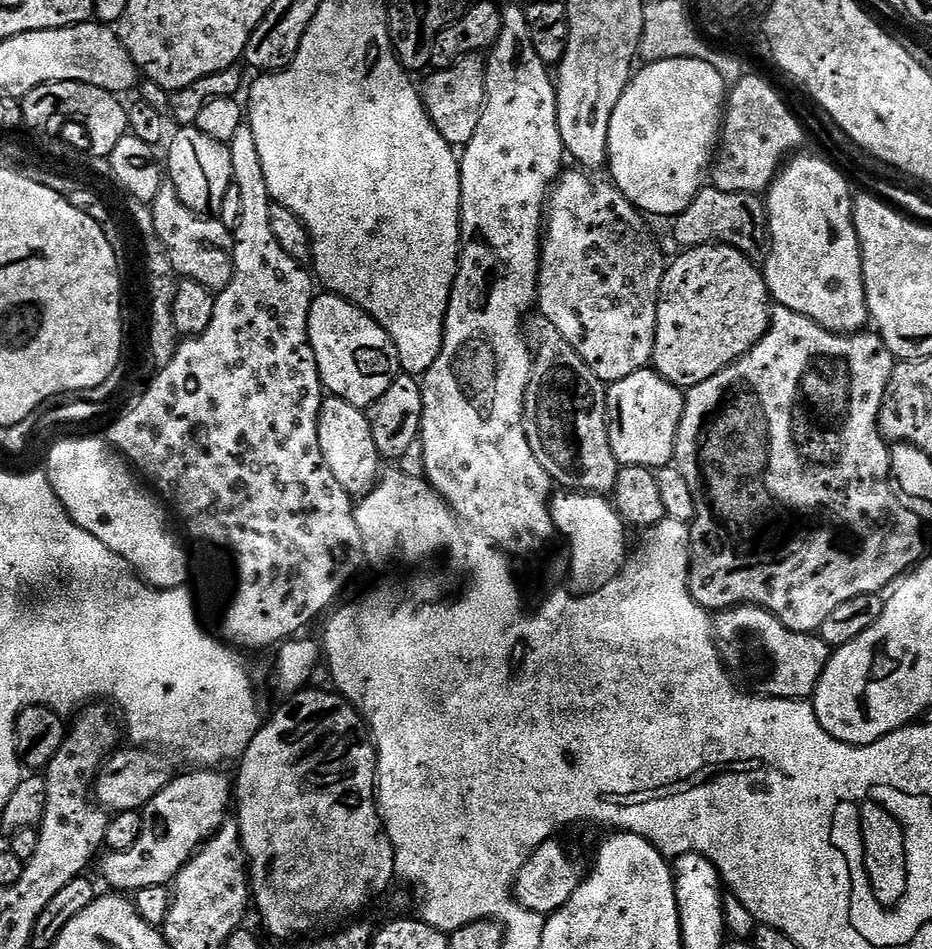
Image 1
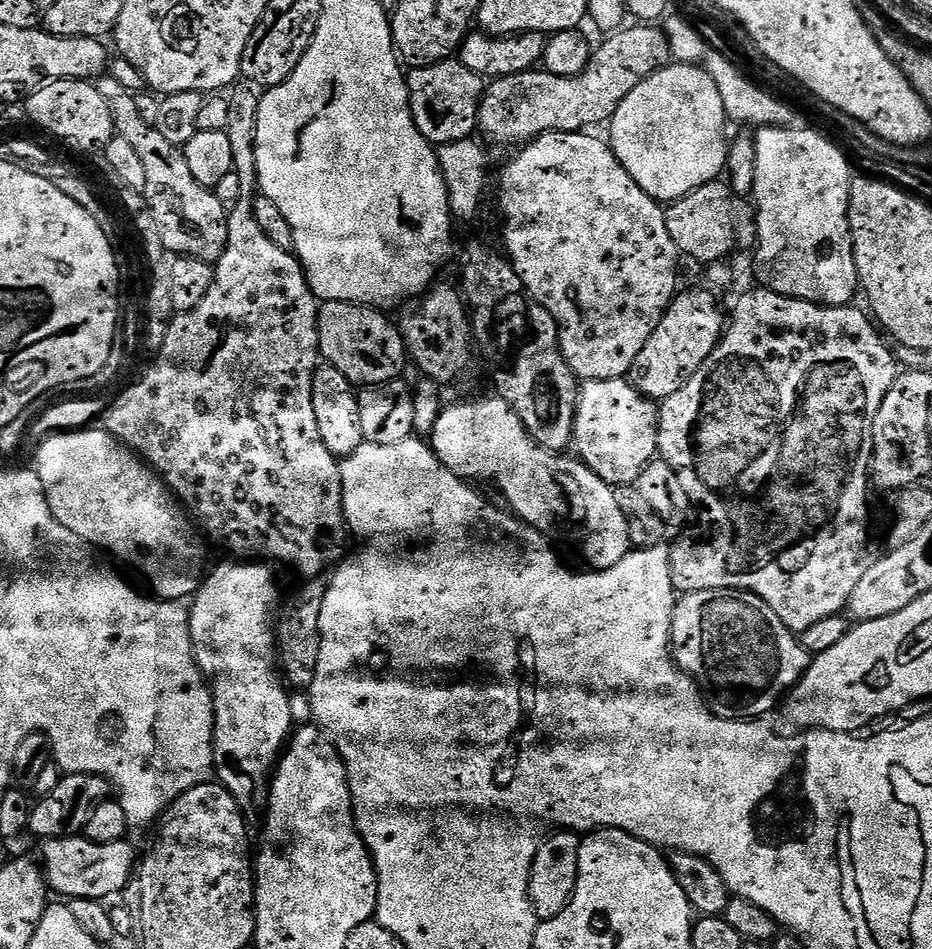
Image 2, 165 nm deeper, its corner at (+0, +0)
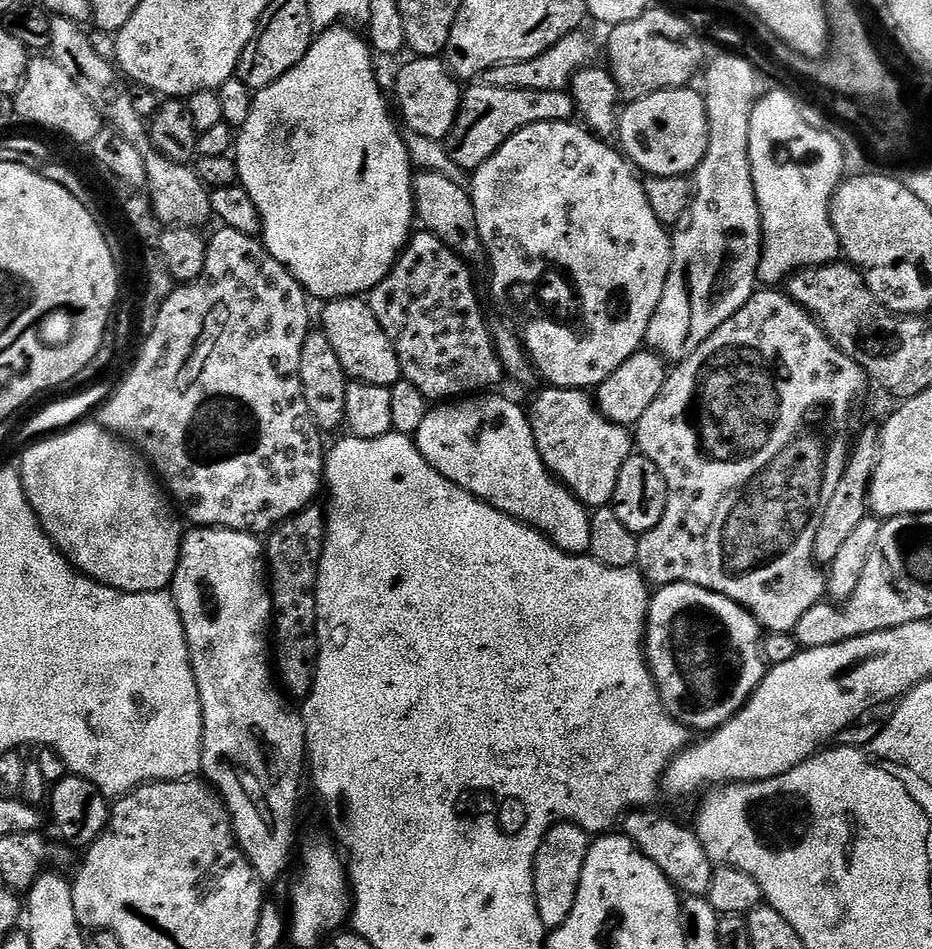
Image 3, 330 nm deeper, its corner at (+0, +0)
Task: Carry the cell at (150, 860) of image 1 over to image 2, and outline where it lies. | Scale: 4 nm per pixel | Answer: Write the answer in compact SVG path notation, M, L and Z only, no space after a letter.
M63 836L61 840L45 840L44 879L48 881L48 887L60 898L73 900L74 898L90 898L103 901L104 896L112 896L120 892L128 884L128 879L133 879L138 868L136 860L136 848L131 844L131 839L125 838L118 842L90 842L83 836Z

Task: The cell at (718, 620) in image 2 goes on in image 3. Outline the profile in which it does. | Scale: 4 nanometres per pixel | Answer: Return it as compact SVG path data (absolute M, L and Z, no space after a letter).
M666 584L655 589L648 605L648 622L646 625L646 659L648 666L652 670L652 679L656 681L656 689L660 692L660 701L664 704L664 709L679 724L684 725L689 730L697 728L700 734L707 733L709 730L721 728L727 720L732 719L740 713L748 699L756 693L758 687L766 675L766 648L762 643L762 629L755 616L748 609L743 608L738 602L726 598L717 592L706 590L702 586L693 584Z

